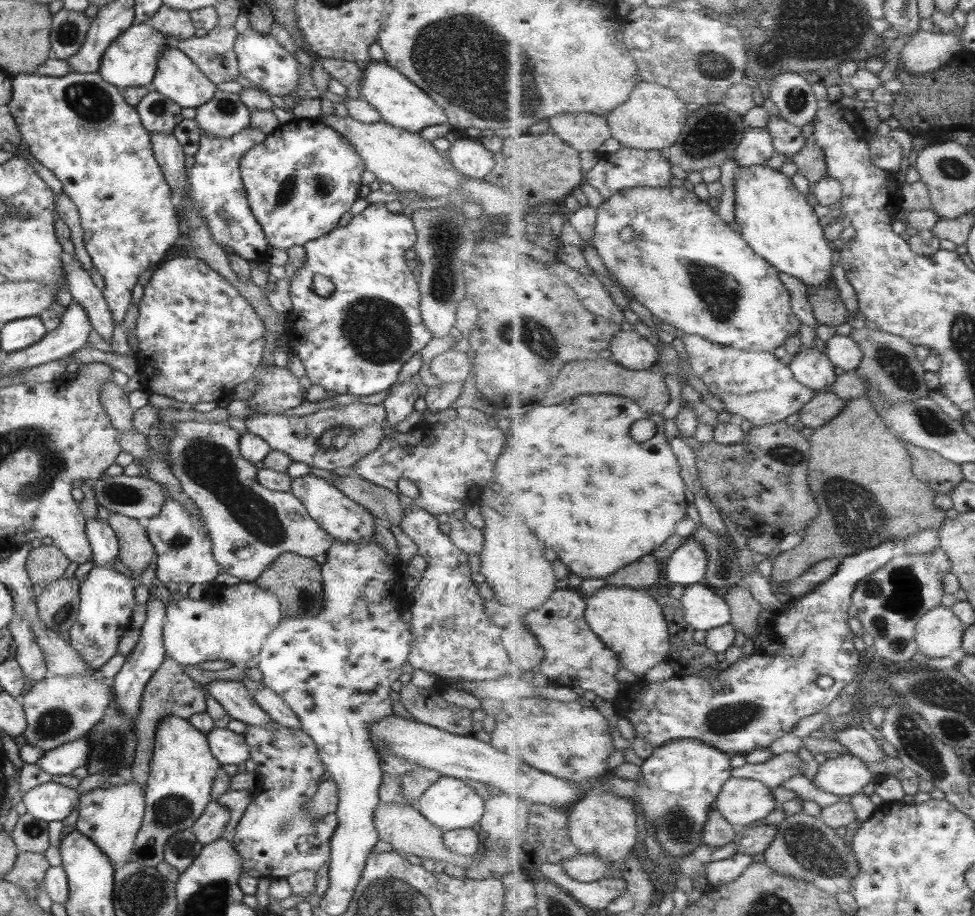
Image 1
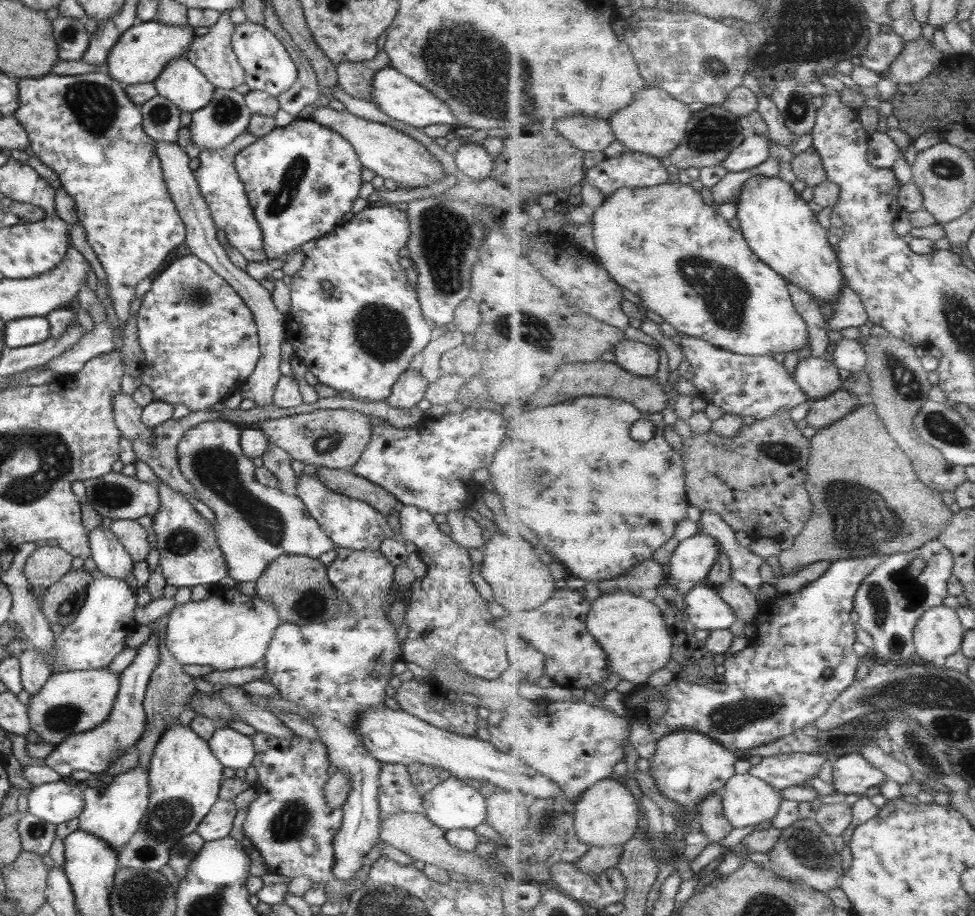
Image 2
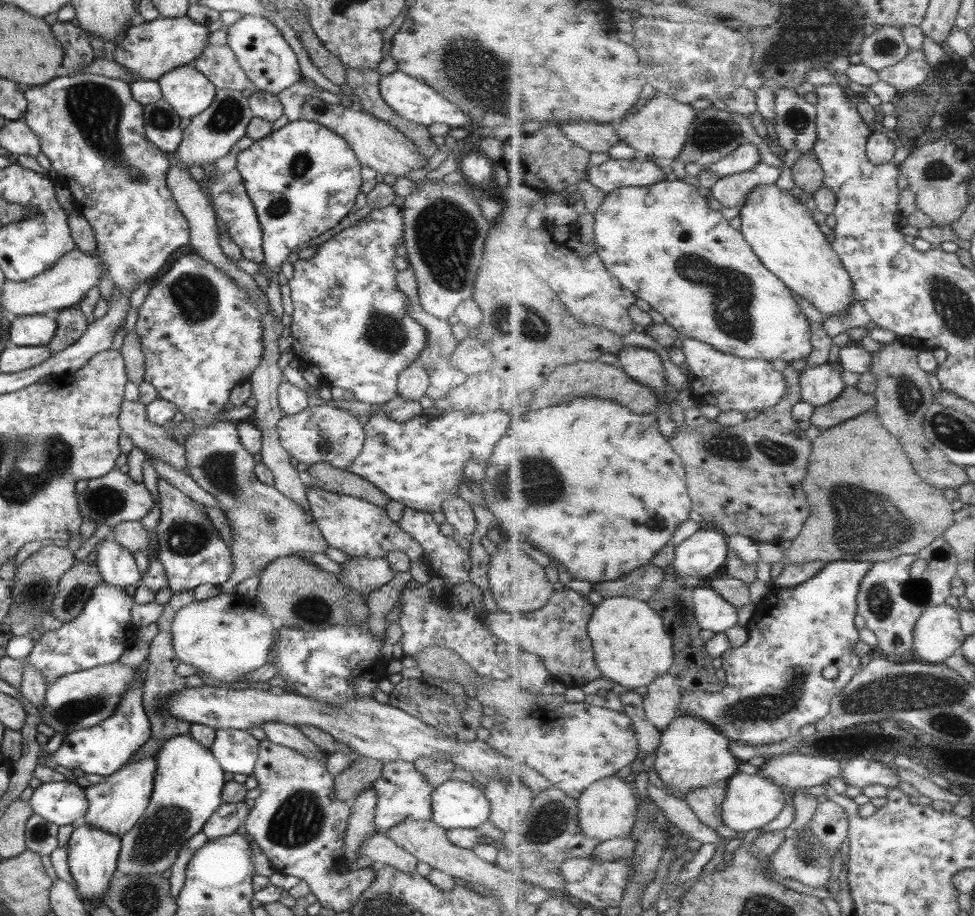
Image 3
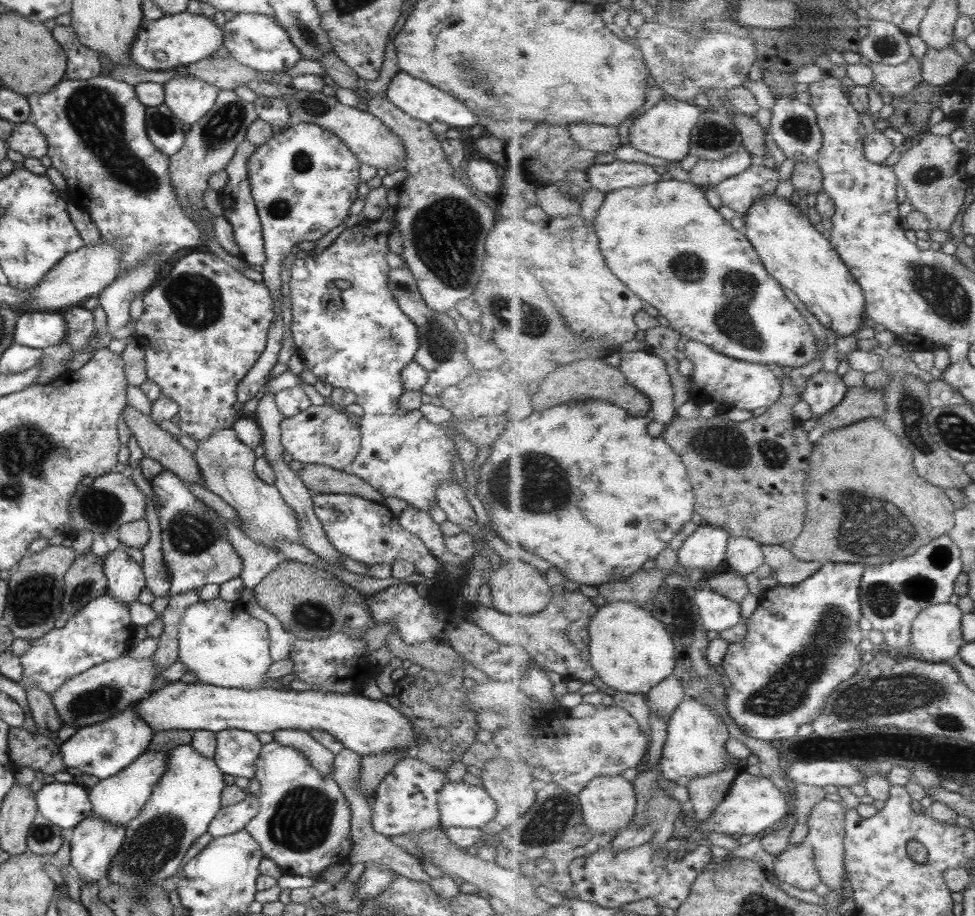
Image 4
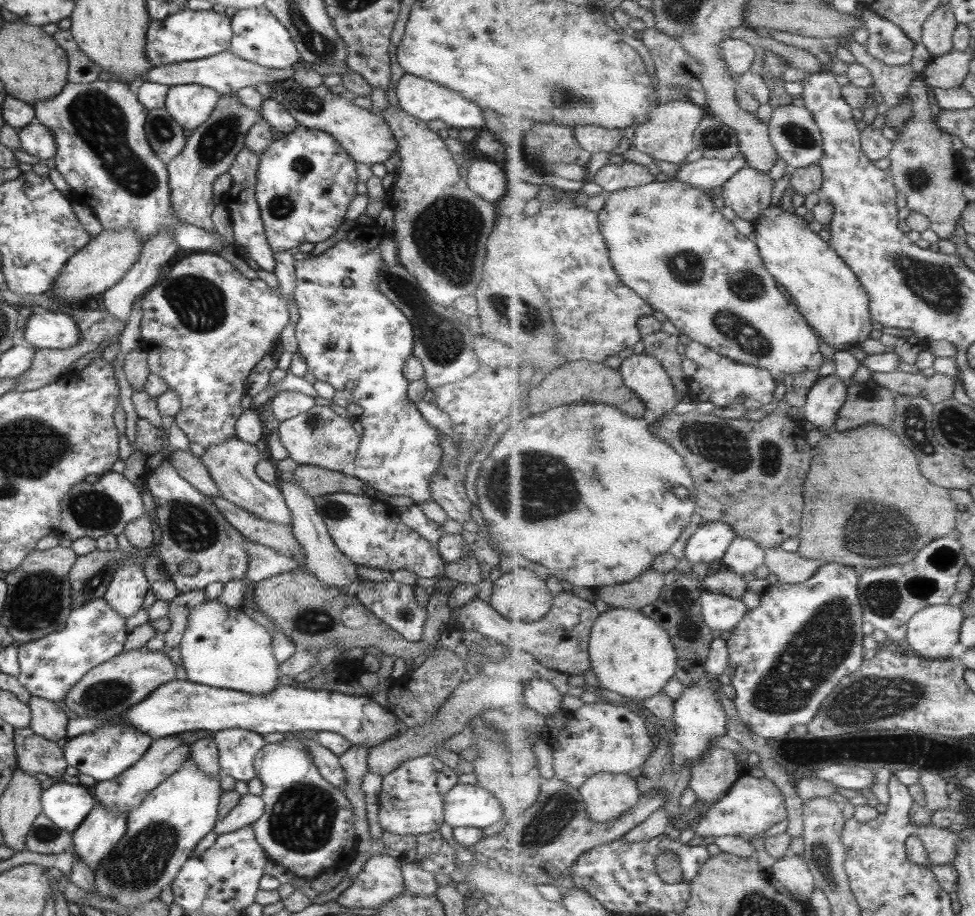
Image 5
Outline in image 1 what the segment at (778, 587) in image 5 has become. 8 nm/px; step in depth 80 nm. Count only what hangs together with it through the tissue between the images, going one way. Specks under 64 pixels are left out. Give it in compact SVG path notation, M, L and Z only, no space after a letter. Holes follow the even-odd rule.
M889 539L875 548L846 556L829 580L822 582L813 592L801 598L793 598L796 607L788 609L783 606L782 610L778 610L772 621L771 634L775 636L775 642L781 649L777 653L754 649L751 654L739 658L737 662L721 671L720 680L728 685L728 692L716 692L713 687L699 683L696 676L674 676L665 682L651 683L636 680L616 690L615 707L618 708L621 717L632 723L636 736L646 738L653 748L664 746L670 740L679 738L696 738L729 754L746 755L756 749L769 748L776 740L791 733L801 718L827 710L839 698L841 690L853 684L857 675L861 673L861 656L855 648L856 637L849 623L850 616L847 614L852 594L861 580L867 579L872 572L889 564L900 551L896 542ZM819 676L831 677L834 684L828 689L821 688L817 684Z

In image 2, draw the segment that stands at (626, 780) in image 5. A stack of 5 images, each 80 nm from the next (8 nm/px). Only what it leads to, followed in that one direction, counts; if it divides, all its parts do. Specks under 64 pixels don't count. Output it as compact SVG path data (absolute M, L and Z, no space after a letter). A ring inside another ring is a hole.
M614 776L597 782L579 796L575 817L577 836L591 847L627 845L641 824L635 796L627 790L622 779Z

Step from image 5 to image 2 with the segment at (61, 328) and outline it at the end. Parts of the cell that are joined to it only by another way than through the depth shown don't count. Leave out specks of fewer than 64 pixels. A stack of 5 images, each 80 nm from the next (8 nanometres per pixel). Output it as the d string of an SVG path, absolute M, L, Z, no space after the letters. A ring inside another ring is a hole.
M42 316L8 320L4 324L4 346L19 348L43 342L48 337L49 325Z

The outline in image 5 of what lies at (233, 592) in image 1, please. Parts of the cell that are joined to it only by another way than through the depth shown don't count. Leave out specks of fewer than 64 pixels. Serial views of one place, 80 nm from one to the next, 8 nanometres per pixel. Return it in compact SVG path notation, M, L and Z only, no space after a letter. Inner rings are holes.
M217 600L205 601L194 606L186 616L185 630L183 630L182 640L178 647L186 681L213 688L245 692L245 694L257 694L257 696L269 694L278 682L278 663L273 659L269 634L256 620L243 612L242 606L229 608Z

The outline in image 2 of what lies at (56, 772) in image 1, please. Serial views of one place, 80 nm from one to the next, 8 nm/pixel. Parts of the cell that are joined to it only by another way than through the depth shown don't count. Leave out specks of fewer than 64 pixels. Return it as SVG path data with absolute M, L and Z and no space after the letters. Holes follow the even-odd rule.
M157 620L147 624L151 628L149 638L137 648L137 654L131 660L131 664L119 673L117 696L115 696L115 701L106 719L95 728L89 729L88 732L69 734L65 740L54 745L51 752L48 752L48 755L43 759L43 765L57 772L62 778L70 777L71 772L75 772L75 770L87 771L92 777L107 770L115 762L115 759L123 754L125 748L135 744L145 724L142 701L147 688L146 684L149 682L153 669L159 663L157 633L152 629L155 623Z

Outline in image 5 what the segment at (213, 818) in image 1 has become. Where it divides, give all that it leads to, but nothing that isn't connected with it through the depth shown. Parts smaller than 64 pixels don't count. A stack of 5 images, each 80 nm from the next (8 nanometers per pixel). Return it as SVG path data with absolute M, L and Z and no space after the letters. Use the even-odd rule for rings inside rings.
M244 794L239 802L222 819L217 819L212 831L219 835L239 830L257 820L263 812L263 801L258 795Z

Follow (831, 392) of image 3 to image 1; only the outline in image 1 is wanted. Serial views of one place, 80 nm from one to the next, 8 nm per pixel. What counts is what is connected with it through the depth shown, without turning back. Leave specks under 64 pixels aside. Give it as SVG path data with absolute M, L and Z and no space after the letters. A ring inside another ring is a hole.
M814 347L800 350L789 365L796 379L817 393L827 391L838 377L833 361Z

